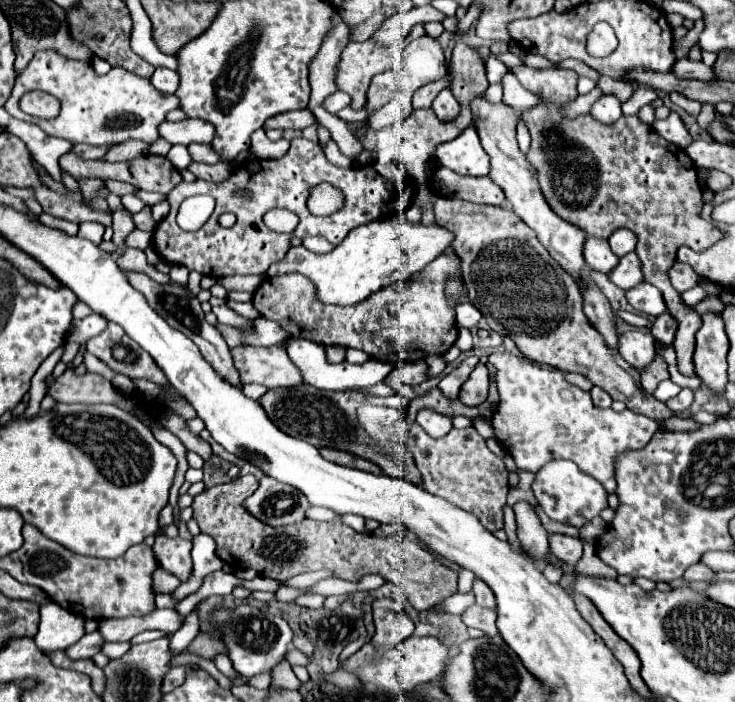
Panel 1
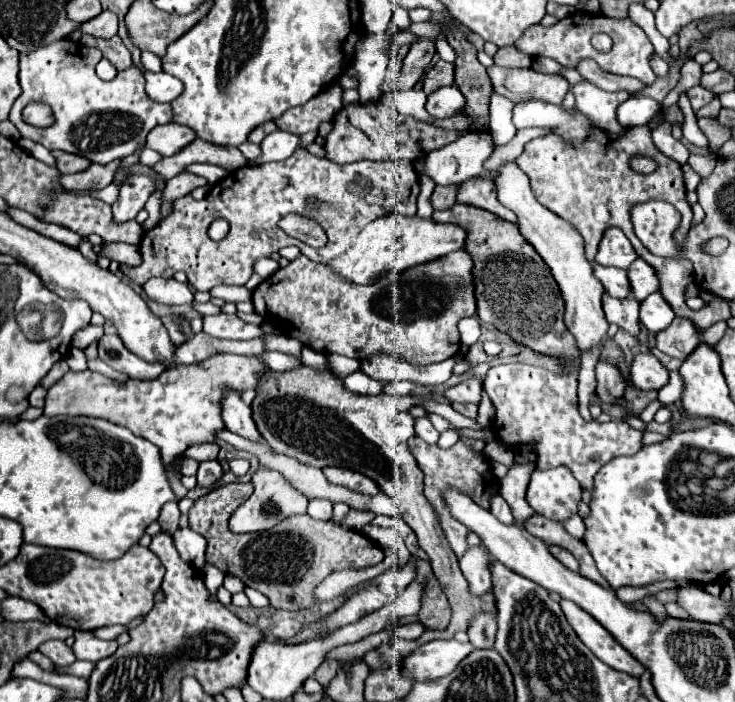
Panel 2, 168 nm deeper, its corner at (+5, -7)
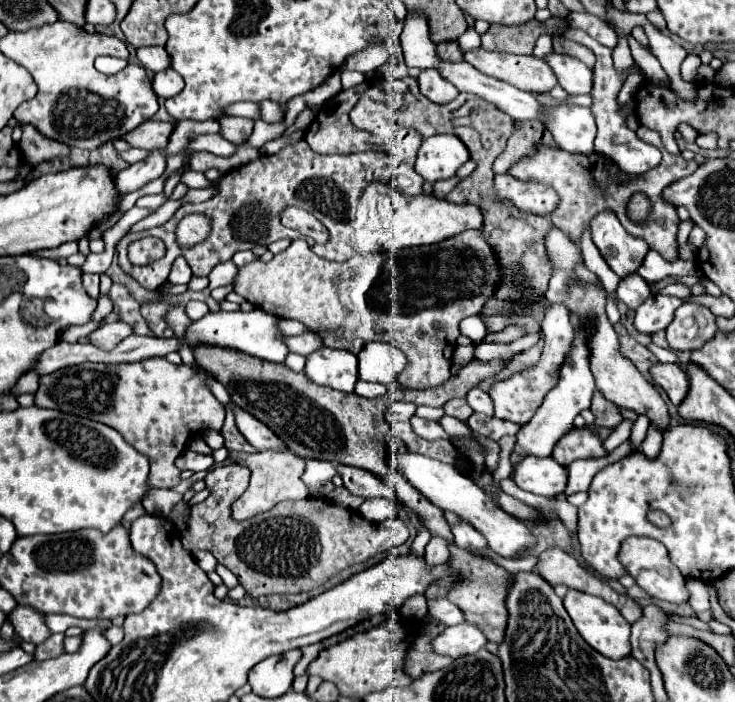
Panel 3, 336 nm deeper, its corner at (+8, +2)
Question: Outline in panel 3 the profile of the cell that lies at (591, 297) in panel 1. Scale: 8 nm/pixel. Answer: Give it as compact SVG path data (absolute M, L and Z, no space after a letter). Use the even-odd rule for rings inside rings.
M595 391L595 395L593 395L591 411L597 415L595 427L615 427L623 421L619 407L615 407L613 403L607 403L607 399L603 399L603 395L599 395L599 391Z

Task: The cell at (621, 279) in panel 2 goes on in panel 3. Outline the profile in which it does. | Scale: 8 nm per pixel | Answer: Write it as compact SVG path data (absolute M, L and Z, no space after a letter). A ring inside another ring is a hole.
M631 273L631 275L625 275L619 285L617 285L617 291L615 295L619 297L619 301L623 301L627 307L631 309L637 309L649 295L649 285L637 275L637 273Z

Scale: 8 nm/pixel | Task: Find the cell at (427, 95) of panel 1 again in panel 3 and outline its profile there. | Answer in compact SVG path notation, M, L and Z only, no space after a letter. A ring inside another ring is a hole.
M443 41L437 45L437 51L439 51L439 57L443 61L461 61L463 59L463 53L459 51L457 47L457 41Z

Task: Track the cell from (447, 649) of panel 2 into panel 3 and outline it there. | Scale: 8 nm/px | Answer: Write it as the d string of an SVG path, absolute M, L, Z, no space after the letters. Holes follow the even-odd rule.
M461 623L455 627L445 627L445 631L431 641L431 647L437 655L457 659L461 655L477 653L485 643L485 635L475 625Z

